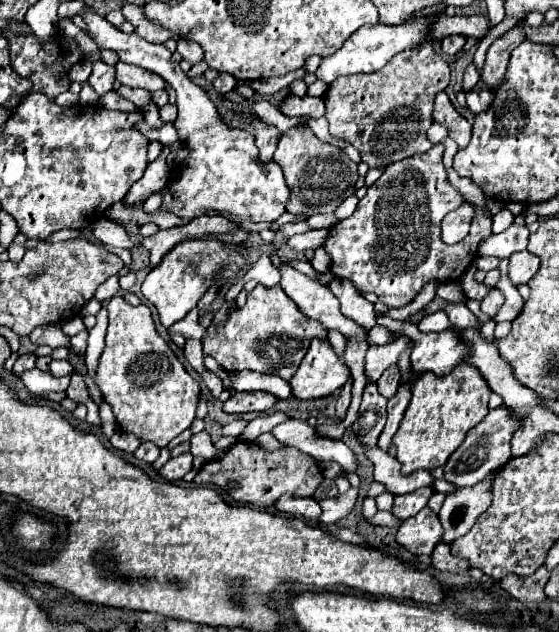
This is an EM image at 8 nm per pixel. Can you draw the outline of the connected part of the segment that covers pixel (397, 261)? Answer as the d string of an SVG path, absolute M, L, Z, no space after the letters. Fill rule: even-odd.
M432 146L428 152L386 166L382 176L358 202L356 212L330 228L324 244L324 250L332 258L330 272L338 278L348 278L360 294L374 292L388 308L412 302L432 278L438 282L458 280L476 260L478 244L492 234L492 218L476 210L466 240L458 244L442 242L442 218L464 202L446 178L442 152L444 146Z

